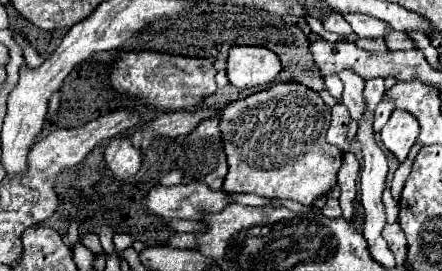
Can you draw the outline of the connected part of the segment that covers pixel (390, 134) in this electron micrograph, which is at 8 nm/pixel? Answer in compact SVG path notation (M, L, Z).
M393 110L389 122L381 130L383 146L389 152L393 152L399 162L403 162L407 158L417 136L419 136L417 120L413 116L409 116L409 112L401 112L401 110Z

